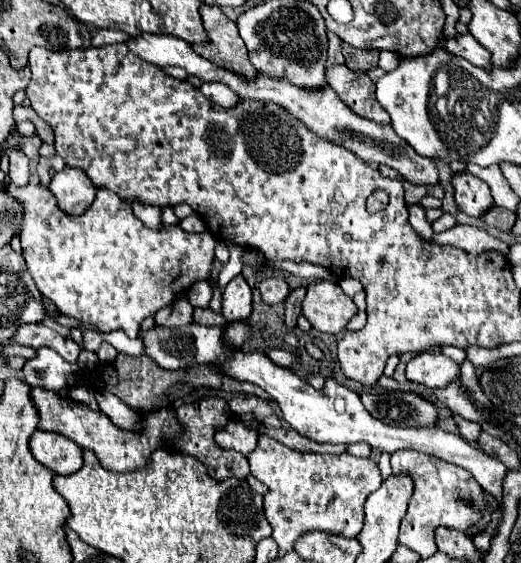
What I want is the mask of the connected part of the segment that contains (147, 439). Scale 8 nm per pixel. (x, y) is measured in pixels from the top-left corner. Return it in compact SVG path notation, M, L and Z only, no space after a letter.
M42 388L30 390L30 398L40 414L38 430L62 434L62 436L70 438L72 442L76 442L80 448L92 450L96 454L96 458L100 460L100 464L112 472L128 472L128 470L144 468L150 454L156 448L164 446L164 442L172 440L176 434L182 432L172 408L164 408L164 410L152 412L148 416L142 416L144 430L140 434L134 434L134 432L126 432L126 430L120 430L118 426L114 426L106 414L92 412L86 404L70 402L50 390L42 390Z

